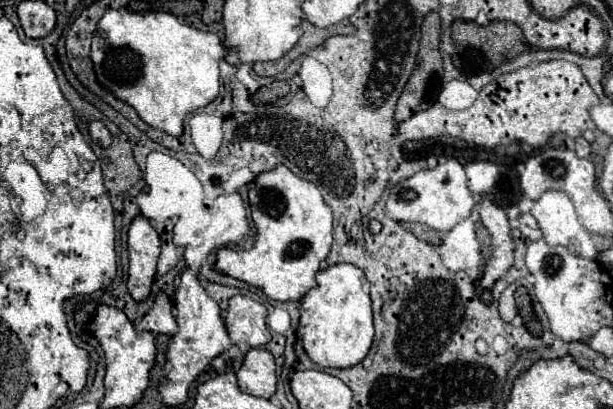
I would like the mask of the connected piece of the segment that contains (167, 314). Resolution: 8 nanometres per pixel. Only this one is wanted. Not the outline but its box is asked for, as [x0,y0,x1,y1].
[137,293,177,335]

